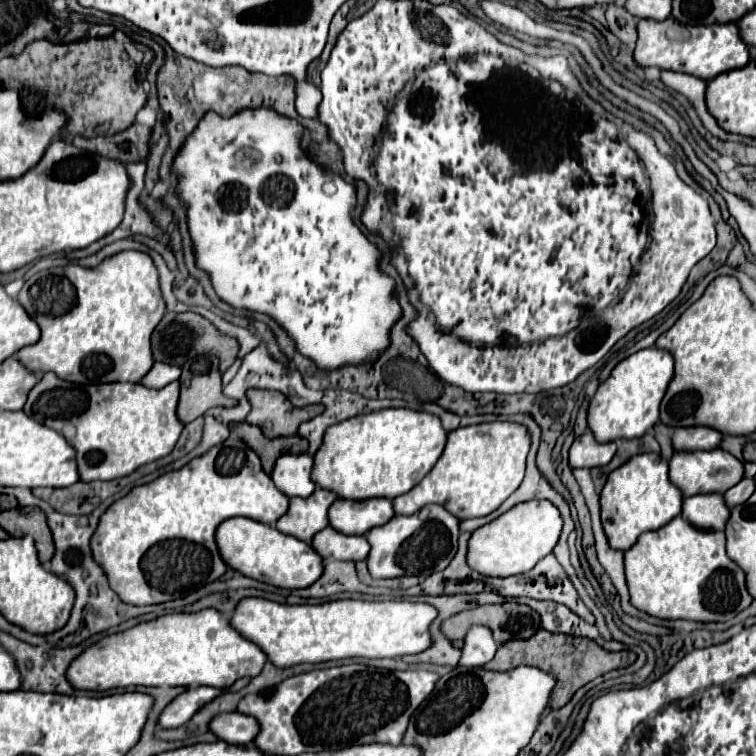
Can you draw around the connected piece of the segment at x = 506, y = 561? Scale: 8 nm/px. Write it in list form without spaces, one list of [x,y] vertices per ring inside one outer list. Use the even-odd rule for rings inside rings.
[[[550,501],[518,503],[492,523],[476,529],[468,541],[468,565],[488,577],[512,577],[530,571],[540,559],[552,553],[562,533],[562,517]]]

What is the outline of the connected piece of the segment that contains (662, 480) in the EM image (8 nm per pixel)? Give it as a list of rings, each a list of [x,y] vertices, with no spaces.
[[[640,453],[608,475],[602,489],[602,523],[612,549],[628,551],[642,533],[656,531],[682,513],[682,491],[668,477],[668,461],[658,453]]]

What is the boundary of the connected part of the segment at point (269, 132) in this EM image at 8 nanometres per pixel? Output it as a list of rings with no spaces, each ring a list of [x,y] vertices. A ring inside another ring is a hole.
[[[244,109],[230,119],[222,119],[216,113],[208,113],[196,127],[196,131],[186,139],[178,157],[174,159],[174,169],[180,175],[178,193],[188,205],[188,225],[192,243],[196,249],[196,265],[210,273],[216,293],[230,303],[234,309],[252,309],[274,317],[288,335],[296,341],[296,347],[302,355],[312,357],[320,367],[342,367],[342,363],[360,363],[360,359],[368,359],[368,355],[376,355],[384,343],[388,343],[388,327],[400,315],[400,305],[394,297],[394,279],[378,271],[378,253],[372,243],[364,237],[364,233],[352,223],[350,209],[354,205],[354,187],[344,183],[338,175],[328,175],[318,165],[314,165],[304,151],[300,149],[298,133],[304,133],[300,123],[294,119],[282,117],[272,109]]]

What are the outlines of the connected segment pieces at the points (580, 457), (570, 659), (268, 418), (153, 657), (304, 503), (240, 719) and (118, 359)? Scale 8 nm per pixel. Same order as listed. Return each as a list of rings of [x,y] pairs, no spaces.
[[[592,431],[580,435],[570,447],[570,467],[602,467],[616,455],[616,443],[598,443]]]
[[[536,633],[532,639],[512,639],[504,645],[498,647],[498,653],[496,657],[486,665],[486,669],[492,669],[492,671],[508,671],[516,665],[534,665],[534,667],[540,667],[544,671],[552,671],[558,679],[558,685],[556,685],[556,691],[552,695],[552,703],[550,703],[550,709],[558,709],[562,705],[566,705],[572,695],[584,687],[586,683],[594,681],[596,677],[612,671],[612,669],[620,669],[620,667],[628,667],[630,663],[634,663],[634,653],[630,651],[606,651],[602,649],[596,641],[592,639],[584,639],[584,637],[572,637],[572,635],[540,635]]]
[[[252,389],[248,391],[248,399],[252,403],[252,411],[246,421],[258,425],[270,439],[296,435],[300,423],[324,413],[324,405],[308,405],[298,409],[280,391]]]
[[[202,609],[198,613],[170,613],[154,621],[140,623],[128,631],[108,635],[88,647],[68,669],[76,689],[108,691],[132,685],[144,687],[230,687],[240,677],[262,673],[268,657],[242,637],[220,611]]]
[[[316,489],[310,497],[292,497],[288,511],[278,519],[276,529],[294,535],[302,541],[312,541],[312,537],[328,527],[328,509],[336,501],[336,493],[328,489]]]
[[[240,711],[222,713],[212,719],[210,731],[216,733],[222,741],[232,745],[250,745],[260,733],[260,723]]]
[[[122,251],[114,257],[104,259],[94,269],[66,265],[38,271],[24,283],[18,301],[42,329],[42,337],[38,343],[18,351],[20,361],[30,371],[36,373],[54,371],[60,379],[72,383],[114,383],[114,381],[140,383],[154,365],[150,337],[152,331],[162,321],[162,317],[166,315],[166,303],[158,283],[158,269],[152,257],[146,253]]]

